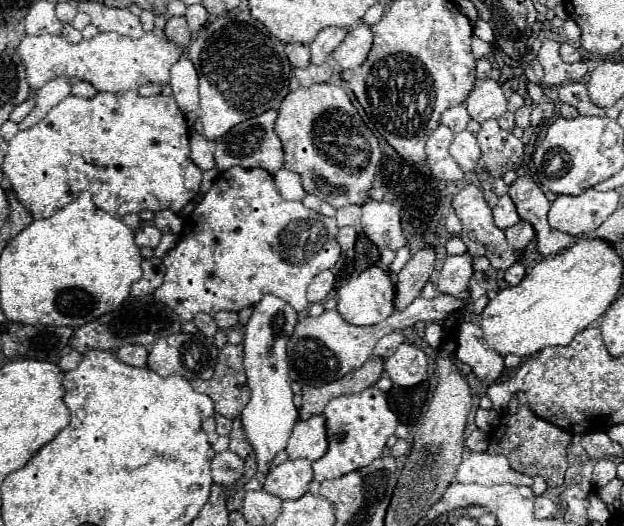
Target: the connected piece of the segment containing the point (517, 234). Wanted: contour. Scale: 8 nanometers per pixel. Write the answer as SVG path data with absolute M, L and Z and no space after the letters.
M519 220L519 224L505 230L505 236L507 236L509 248L523 250L531 240L535 240L535 228L531 228L531 224L527 224L525 220Z

